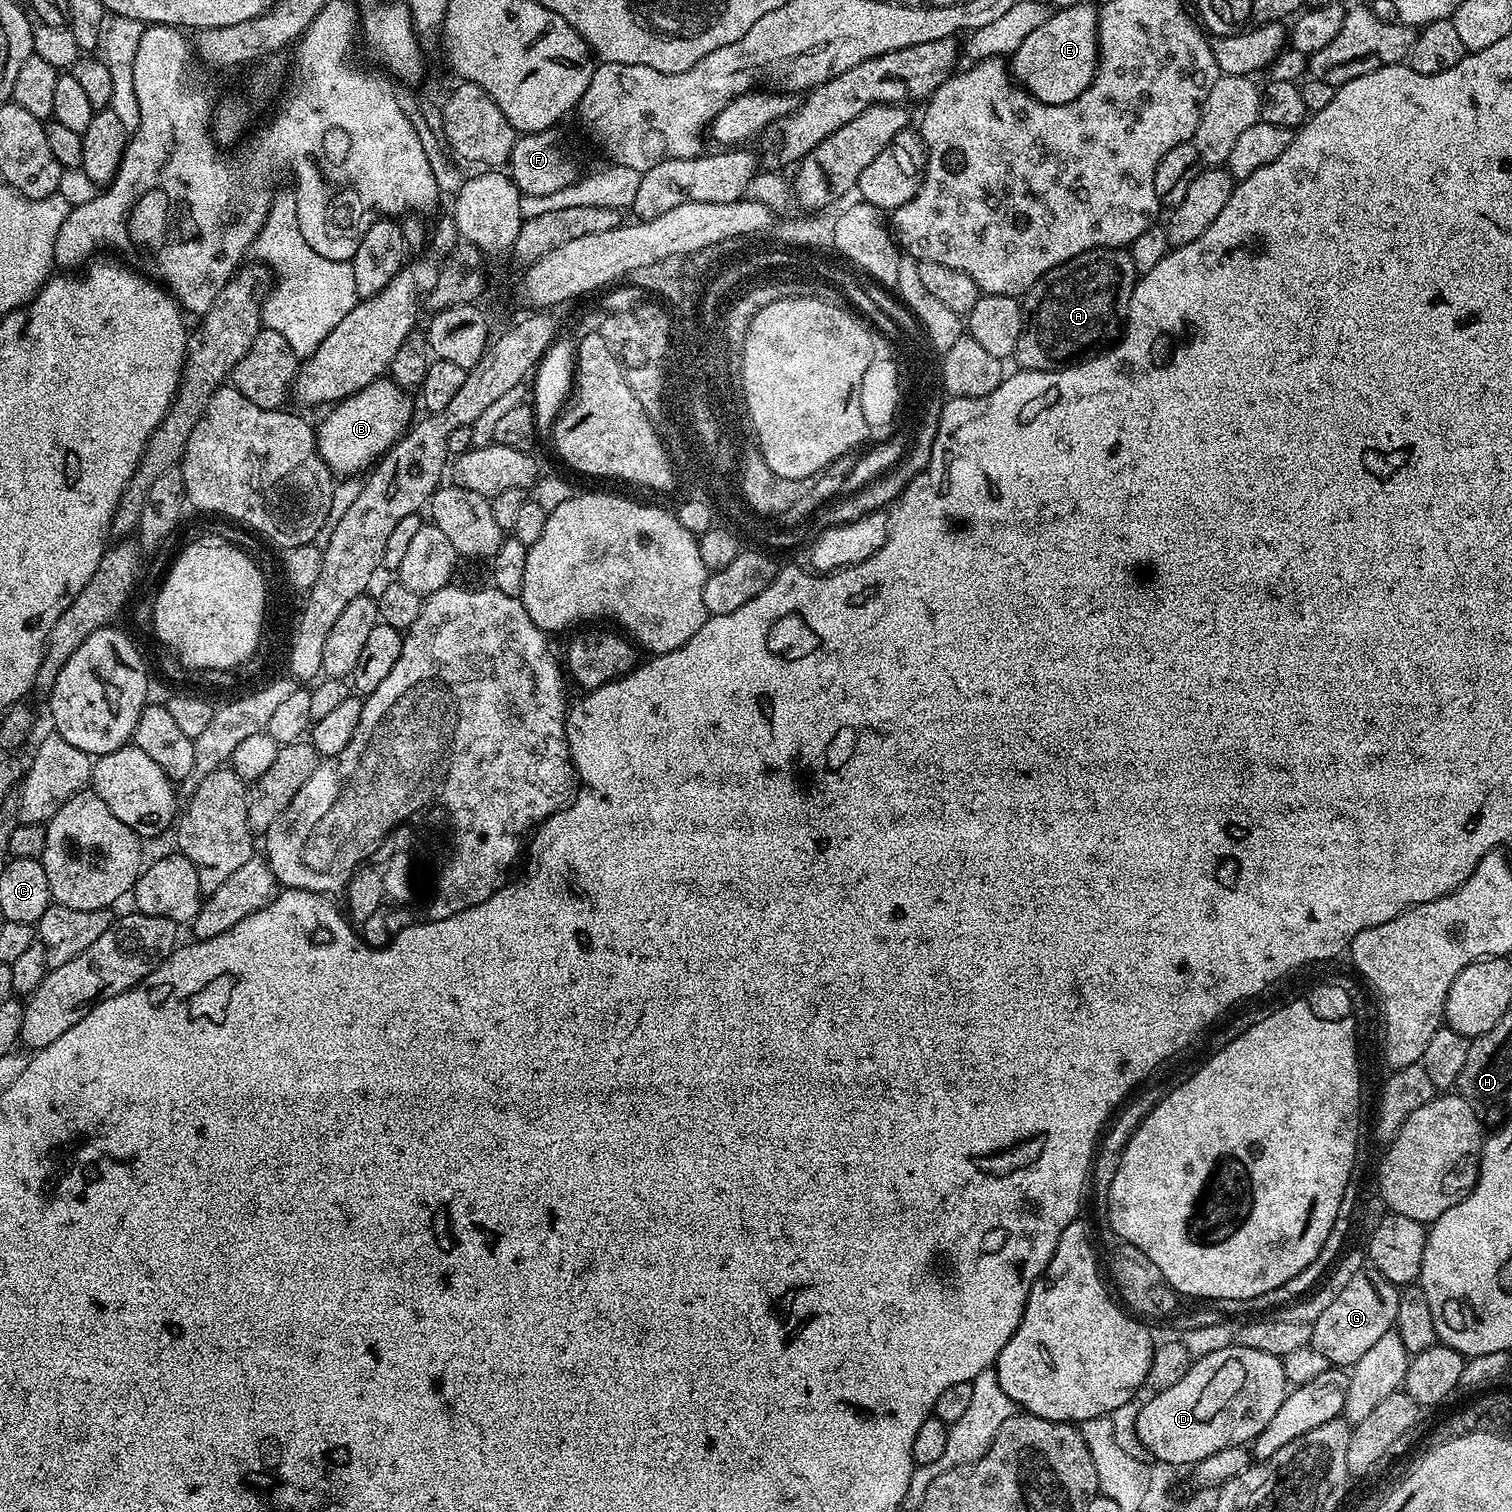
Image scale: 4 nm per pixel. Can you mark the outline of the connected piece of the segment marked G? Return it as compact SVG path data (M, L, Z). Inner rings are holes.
M1365 1267L1365 1272L1352 1272L1350 1282L1342 1286L1338 1298L1322 1310L1322 1315L1313 1322L1311 1347L1326 1358L1332 1366L1351 1366L1382 1338L1382 1334L1393 1331L1398 1314L1398 1298L1400 1288L1391 1284L1381 1272L1375 1268Z

